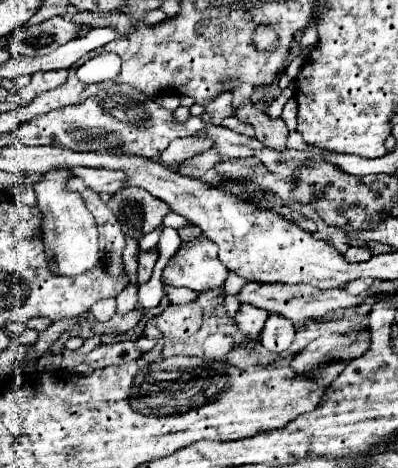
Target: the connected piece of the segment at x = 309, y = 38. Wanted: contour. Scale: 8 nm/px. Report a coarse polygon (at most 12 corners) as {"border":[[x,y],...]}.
{"border":[[309,25],[300,36],[300,51],[318,41],[315,25]]}

